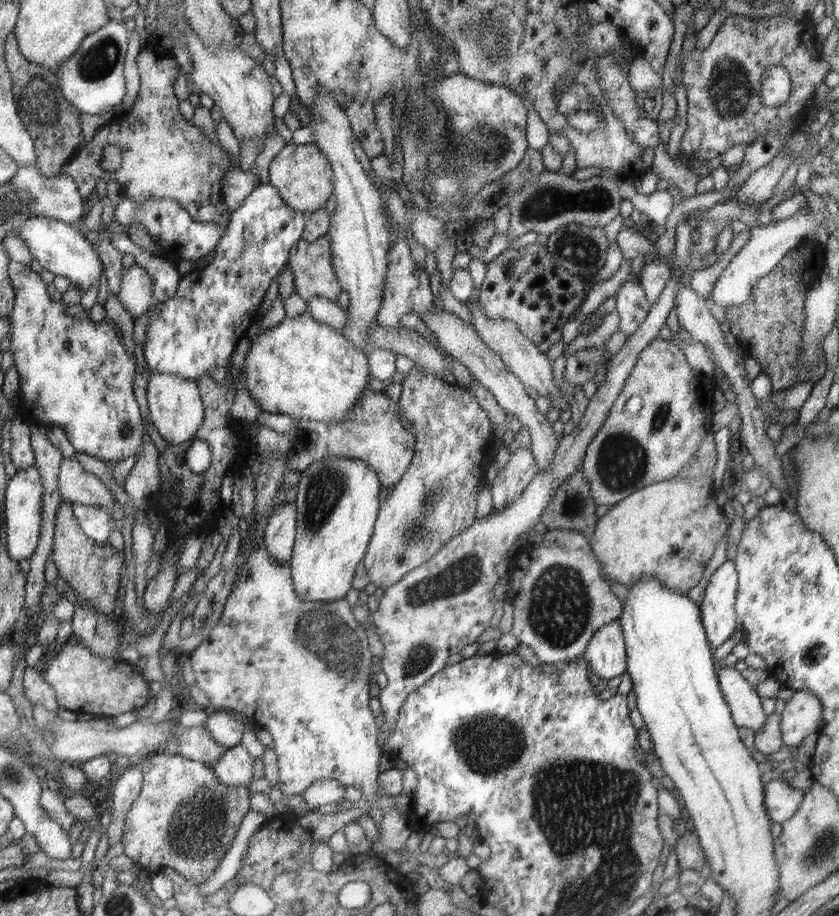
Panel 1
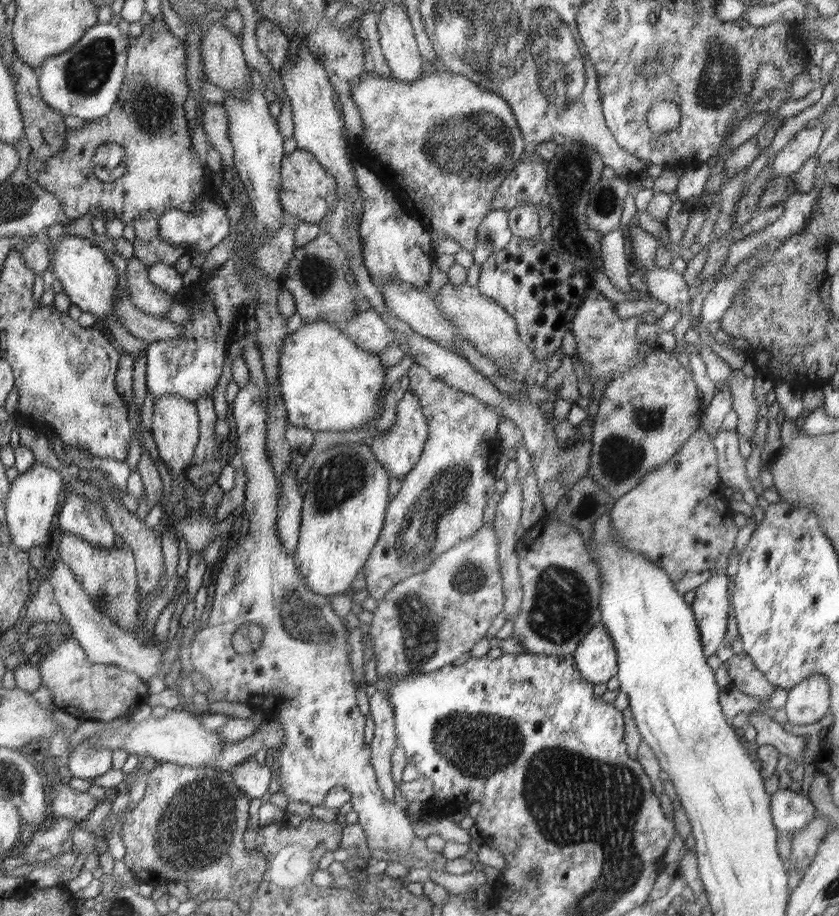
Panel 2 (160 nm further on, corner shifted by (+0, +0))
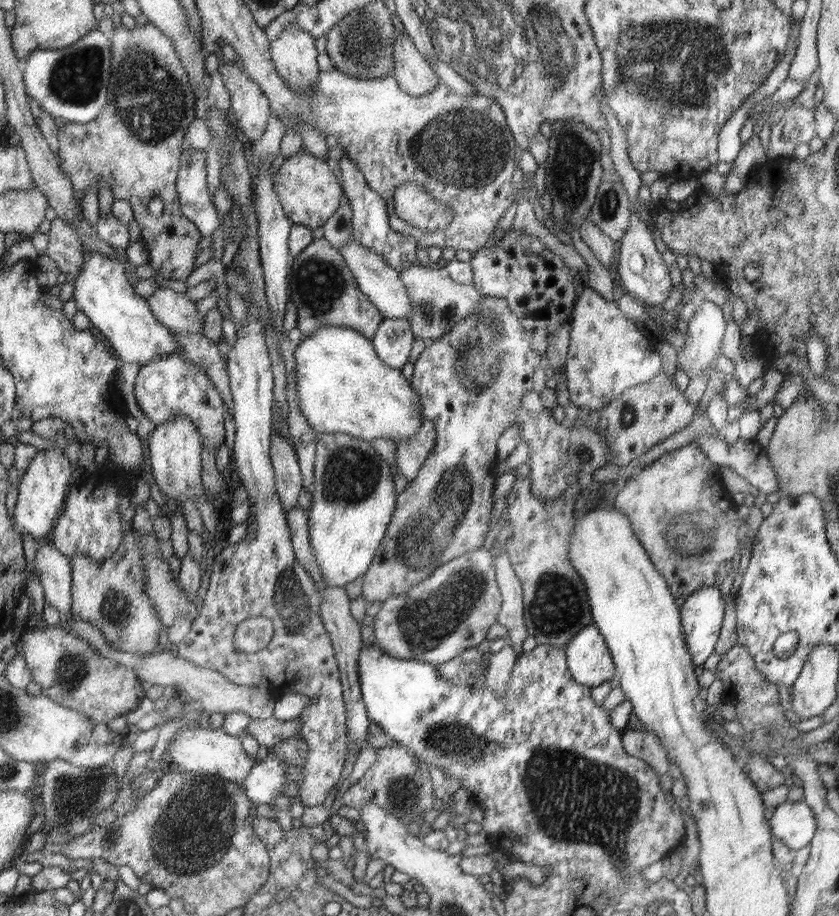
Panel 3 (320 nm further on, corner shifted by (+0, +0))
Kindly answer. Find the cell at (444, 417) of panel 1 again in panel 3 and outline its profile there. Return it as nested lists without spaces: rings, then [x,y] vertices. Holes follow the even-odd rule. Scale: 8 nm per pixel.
[[[483,295],[479,308],[478,313],[462,319],[458,328],[440,339],[428,341],[414,362],[410,382],[421,398],[425,418],[436,426],[437,444],[417,476],[408,481],[404,491],[398,495],[396,510],[392,513],[384,539],[376,550],[372,565],[361,578],[361,596],[368,604],[384,603],[391,597],[406,593],[429,578],[440,566],[470,550],[480,549],[486,540],[494,504],[492,492],[498,476],[497,442],[509,426],[519,422],[517,410],[522,406],[522,398],[533,390],[532,374],[536,368],[544,366],[545,361],[531,347],[531,339],[522,330],[522,323],[506,301]]]

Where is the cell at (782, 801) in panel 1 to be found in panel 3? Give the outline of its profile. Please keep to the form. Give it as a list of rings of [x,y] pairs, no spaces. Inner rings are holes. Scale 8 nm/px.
[[[803,799],[786,800],[775,808],[769,820],[773,836],[783,840],[790,850],[798,851],[814,838],[817,820],[808,805]]]

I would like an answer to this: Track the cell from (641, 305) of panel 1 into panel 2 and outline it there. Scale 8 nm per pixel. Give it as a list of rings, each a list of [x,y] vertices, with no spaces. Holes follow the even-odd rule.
[[[620,226],[608,234],[601,235],[602,268],[604,268],[610,282],[629,296],[634,288],[628,283],[633,269],[630,256],[627,253],[627,245]]]

